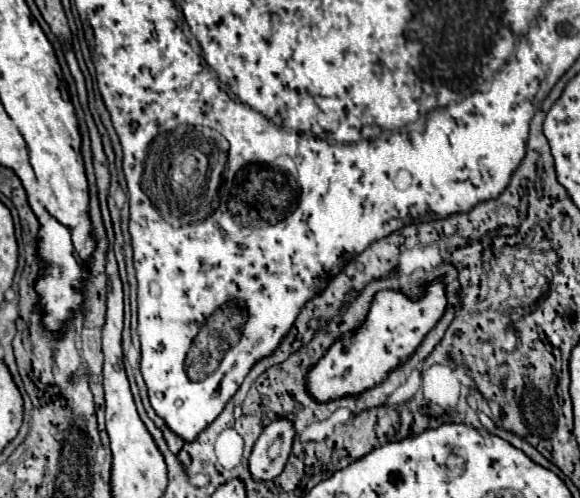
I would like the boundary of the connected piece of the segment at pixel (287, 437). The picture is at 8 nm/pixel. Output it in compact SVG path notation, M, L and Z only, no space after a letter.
M272 419L258 437L250 455L250 473L258 481L274 479L282 473L294 441L296 429L290 419Z

